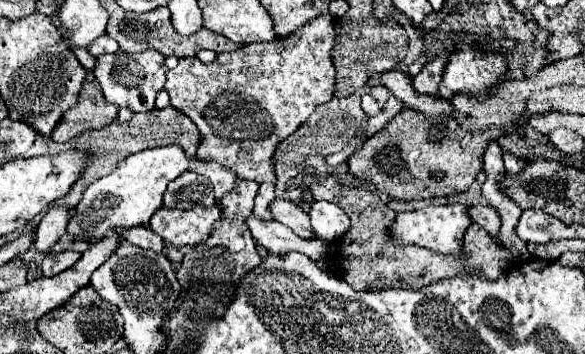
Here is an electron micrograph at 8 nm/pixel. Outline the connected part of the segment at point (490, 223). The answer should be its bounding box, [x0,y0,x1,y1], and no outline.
[469,205,501,239]

